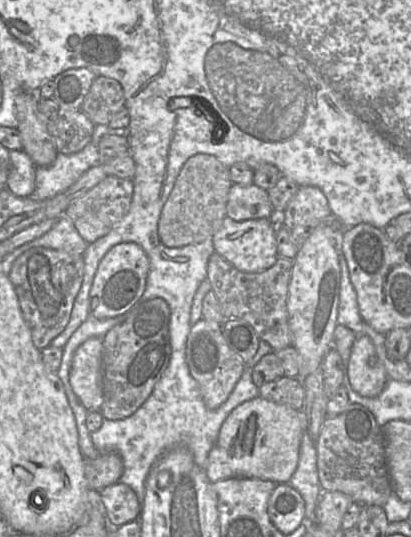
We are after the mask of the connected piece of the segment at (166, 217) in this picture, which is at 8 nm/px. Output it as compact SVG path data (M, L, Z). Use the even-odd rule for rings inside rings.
M195 154L183 164L160 213L158 236L167 247L183 247L212 239L226 217L233 182L229 167L209 154Z

